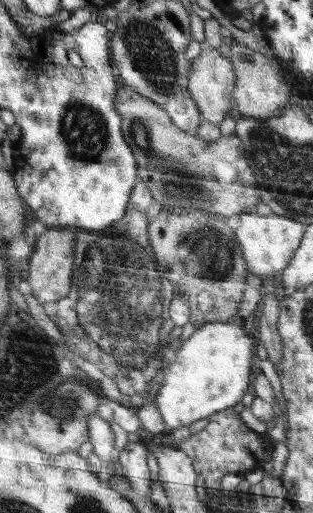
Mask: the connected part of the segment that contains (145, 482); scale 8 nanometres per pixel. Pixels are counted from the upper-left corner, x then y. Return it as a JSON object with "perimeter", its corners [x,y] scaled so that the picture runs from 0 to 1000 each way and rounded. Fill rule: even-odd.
{"perimeter":[[[412,862],[387,879],[371,885],[380,889],[380,903],[396,912],[399,934],[419,943],[419,955],[444,967],[473,967],[486,934],[479,914],[466,904],[479,877],[444,862]]]}

